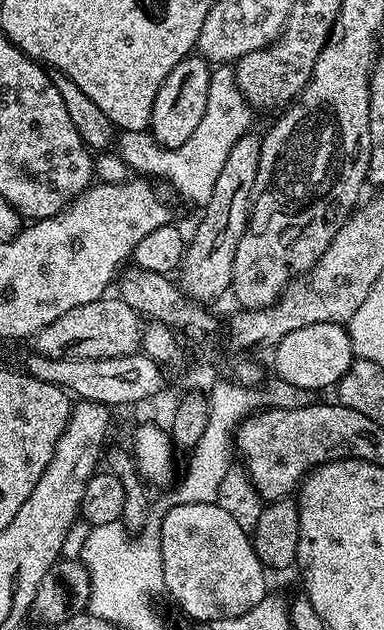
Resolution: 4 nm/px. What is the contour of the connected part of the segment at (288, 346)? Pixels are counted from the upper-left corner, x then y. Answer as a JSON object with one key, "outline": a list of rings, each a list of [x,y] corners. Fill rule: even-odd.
{"outline":[[[315,323],[298,328],[295,334],[278,342],[273,352],[275,352],[276,376],[291,385],[316,392],[323,391],[329,386],[331,388],[338,386],[347,366],[356,360],[355,353],[351,349],[348,330],[333,323]]]}

